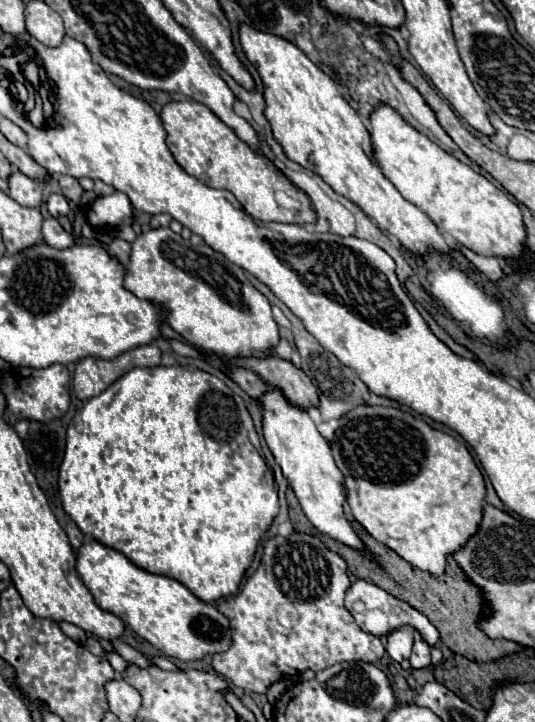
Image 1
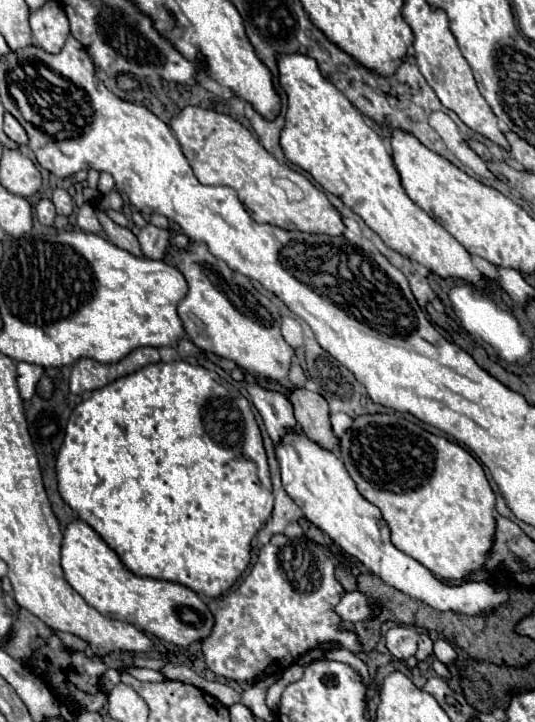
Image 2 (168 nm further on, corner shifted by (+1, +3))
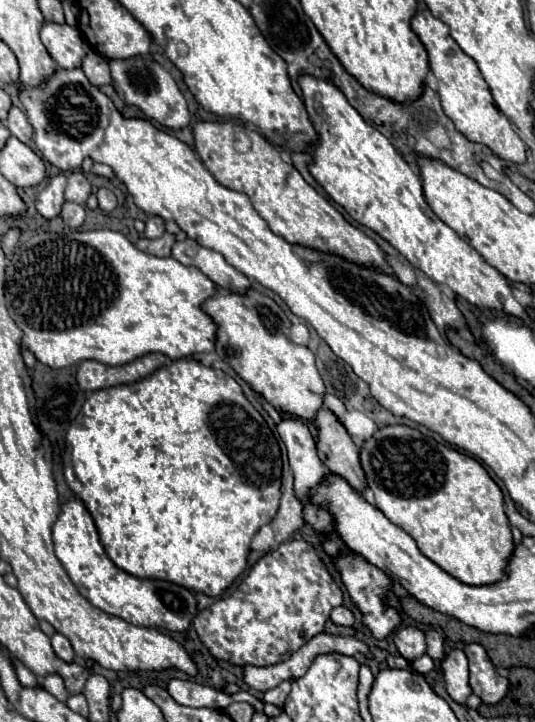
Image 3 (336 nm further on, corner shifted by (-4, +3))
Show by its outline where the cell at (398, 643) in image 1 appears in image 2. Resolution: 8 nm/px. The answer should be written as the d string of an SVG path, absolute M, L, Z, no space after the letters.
M399 625L391 627L387 631L387 649L401 661L409 659L415 655L418 647L419 633L411 625Z

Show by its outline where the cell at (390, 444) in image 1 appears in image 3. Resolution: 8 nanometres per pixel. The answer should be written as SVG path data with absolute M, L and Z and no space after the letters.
M390 425L380 427L374 437L364 443L360 451L360 463L366 471L368 487L374 493L376 507L394 525L406 531L420 545L420 551L428 559L436 561L436 565L466 585L490 585L506 577L514 541L508 517L504 513L502 491L476 459L430 437L424 437L418 429Z

